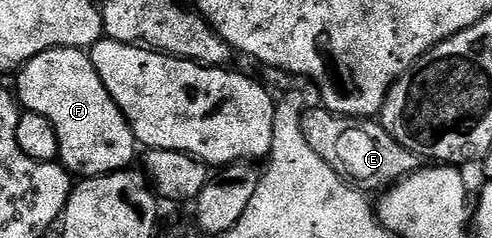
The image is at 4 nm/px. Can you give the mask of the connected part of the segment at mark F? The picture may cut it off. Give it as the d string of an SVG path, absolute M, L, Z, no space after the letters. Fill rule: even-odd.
M45 50L25 62L17 77L18 104L26 112L49 119L59 144L58 160L68 173L79 179L99 177L119 173L132 164L137 150L135 133L84 50Z

